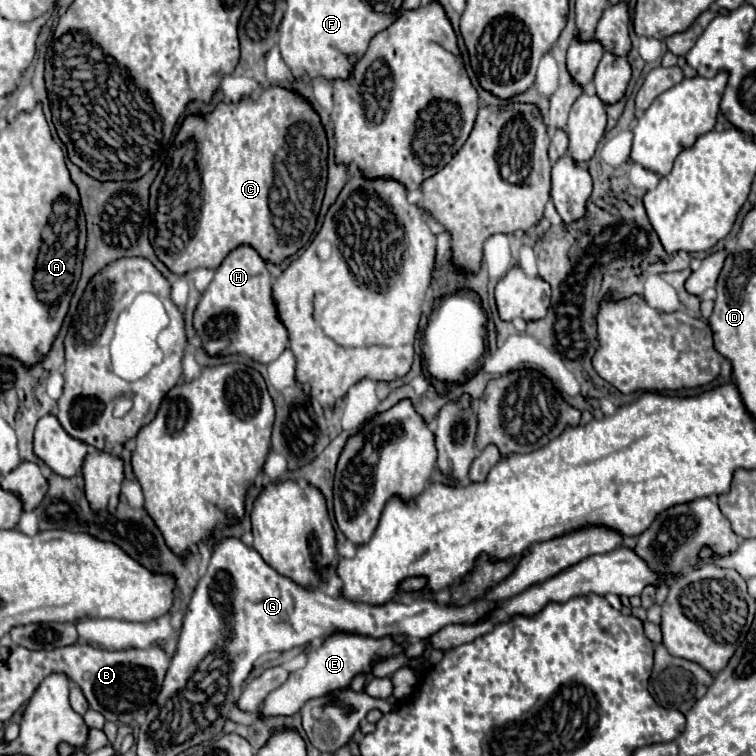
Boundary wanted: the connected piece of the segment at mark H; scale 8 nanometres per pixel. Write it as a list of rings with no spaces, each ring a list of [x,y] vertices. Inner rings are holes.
[[[252,246],[234,248],[216,268],[194,312],[194,326],[208,354],[246,354],[256,362],[270,364],[288,346],[288,332],[272,298],[272,276]]]

